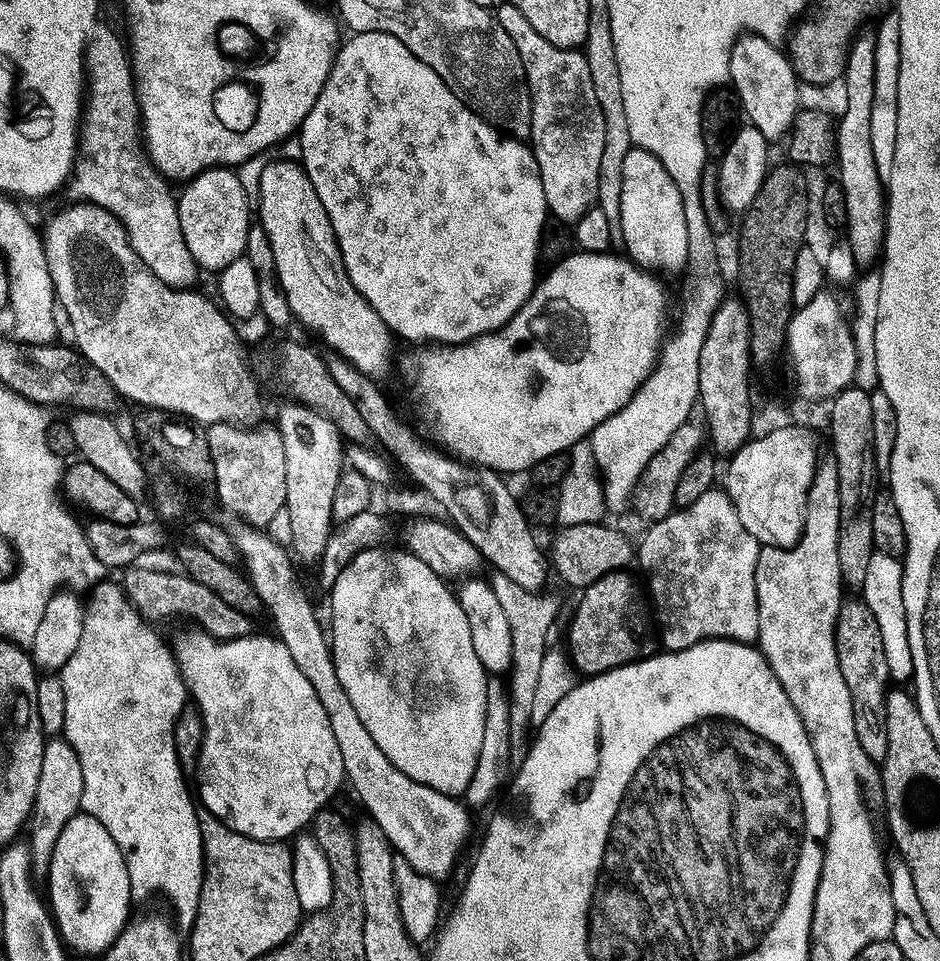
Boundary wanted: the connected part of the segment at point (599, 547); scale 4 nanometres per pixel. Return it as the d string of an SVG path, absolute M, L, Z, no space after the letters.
M604 523L570 524L559 529L550 548L551 567L572 588L583 590L611 572L627 569L634 560L634 544L616 529L608 529Z

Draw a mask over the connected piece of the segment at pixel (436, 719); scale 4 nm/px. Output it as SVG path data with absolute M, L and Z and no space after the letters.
M383 547L368 548L364 552L360 552L354 556L349 565L339 574L337 581L330 591L332 597L332 632L330 628L330 647L332 649L332 661L336 667L338 674L338 682L342 682L342 690L346 690L346 694L350 698L351 705L358 714L358 718L362 720L362 726L366 728L370 734L370 738L374 738L374 742L378 742L378 750L382 750L382 754L386 754L386 758L390 758L390 762L402 774L406 774L414 782L430 786L434 790L438 790L447 796L459 797L470 786L470 780L474 778L474 768L478 766L478 756L482 750L482 734L486 731L486 690L488 689L489 673L485 672L482 662L478 662L478 654L474 654L474 641L470 638L470 622L466 622L466 614L462 610L457 593L447 588L445 581L438 574L434 574L434 570L430 570L430 566L426 566L426 562L422 562L417 556L412 555L407 550L400 550L396 560L392 556L387 556Z

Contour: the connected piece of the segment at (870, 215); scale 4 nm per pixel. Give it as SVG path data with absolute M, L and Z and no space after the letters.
M861 31L849 45L843 79L848 91L846 112L834 124L834 164L840 167L838 183L846 194L846 243L857 265L875 265L884 251L886 223L886 184L874 166L874 150L870 150L870 114L874 107L874 50L876 37L871 31Z

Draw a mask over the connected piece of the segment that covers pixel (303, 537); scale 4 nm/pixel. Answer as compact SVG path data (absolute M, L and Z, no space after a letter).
M287 403L277 410L274 420L275 427L280 429L282 446L286 450L286 531L291 555L297 561L300 559L302 563L312 566L319 561L334 529L332 507L334 494L346 468L345 443L334 422L330 422L313 408L307 408L305 404Z

